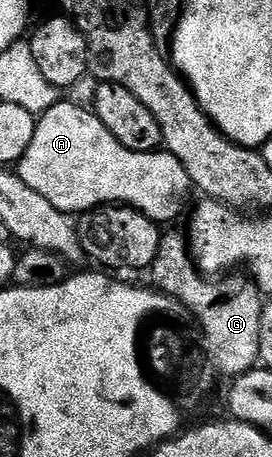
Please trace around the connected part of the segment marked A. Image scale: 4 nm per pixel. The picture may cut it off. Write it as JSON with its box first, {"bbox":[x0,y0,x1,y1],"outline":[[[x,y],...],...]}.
{"bbox":[16,100,192,224],"outline":[[[59,100],[55,106],[48,108],[45,114],[37,119],[32,144],[28,144],[28,152],[16,164],[16,173],[32,192],[40,192],[48,204],[71,216],[81,215],[87,210],[96,210],[107,204],[121,204],[139,210],[154,222],[165,224],[174,222],[187,209],[186,201],[192,195],[192,187],[188,172],[184,172],[184,164],[176,160],[164,148],[152,152],[132,152],[100,124],[93,109],[77,106],[74,102]]]}

